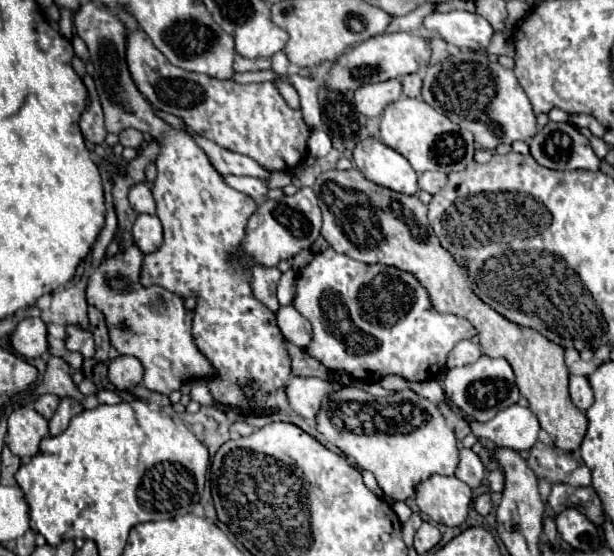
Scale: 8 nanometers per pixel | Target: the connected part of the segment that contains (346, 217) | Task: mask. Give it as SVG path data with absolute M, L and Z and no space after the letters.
M357 168L345 172L323 172L315 180L313 192L317 192L319 208L323 212L321 236L335 252L365 264L377 262L395 266L417 276L421 286L429 292L431 304L437 312L467 318L475 326L479 346L485 356L509 360L519 392L529 400L529 408L537 414L541 428L553 438L555 446L563 452L579 448L587 432L587 418L569 398L569 374L563 348L551 340L545 340L545 336L533 328L521 328L519 324L505 320L505 316L493 312L489 304L475 296L469 288L469 280L465 280L465 264L453 260L453 256L441 248L427 220L427 206L417 196L405 196L389 188L381 188L379 184L365 180Z

